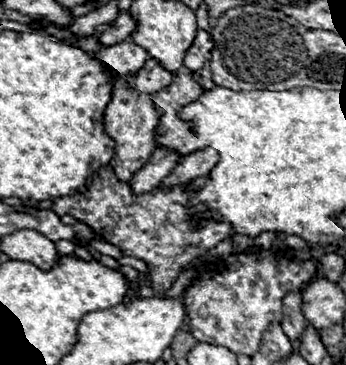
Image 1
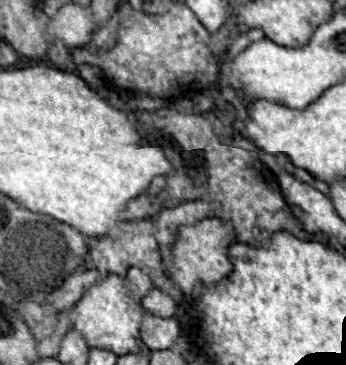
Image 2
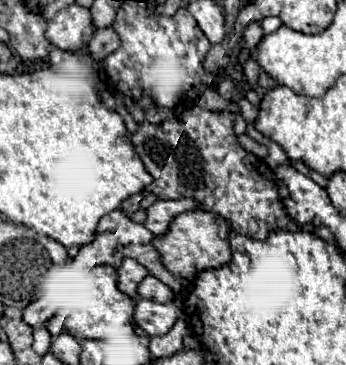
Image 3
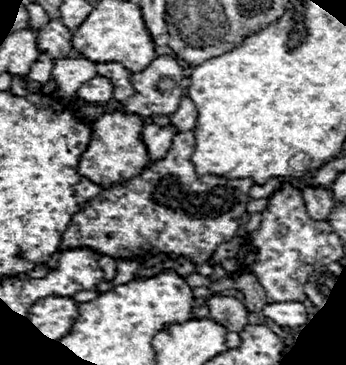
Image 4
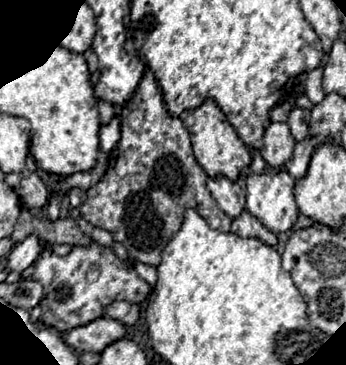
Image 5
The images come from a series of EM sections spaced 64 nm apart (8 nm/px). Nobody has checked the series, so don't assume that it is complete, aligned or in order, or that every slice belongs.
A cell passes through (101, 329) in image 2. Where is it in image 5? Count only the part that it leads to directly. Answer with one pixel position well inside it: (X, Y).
(336, 185)

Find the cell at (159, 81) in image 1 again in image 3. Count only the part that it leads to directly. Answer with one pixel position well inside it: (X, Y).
(132, 272)

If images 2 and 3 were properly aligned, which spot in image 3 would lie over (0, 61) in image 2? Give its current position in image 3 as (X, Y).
(3, 65)

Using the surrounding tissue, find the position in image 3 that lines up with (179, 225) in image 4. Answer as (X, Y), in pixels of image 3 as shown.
(209, 151)

